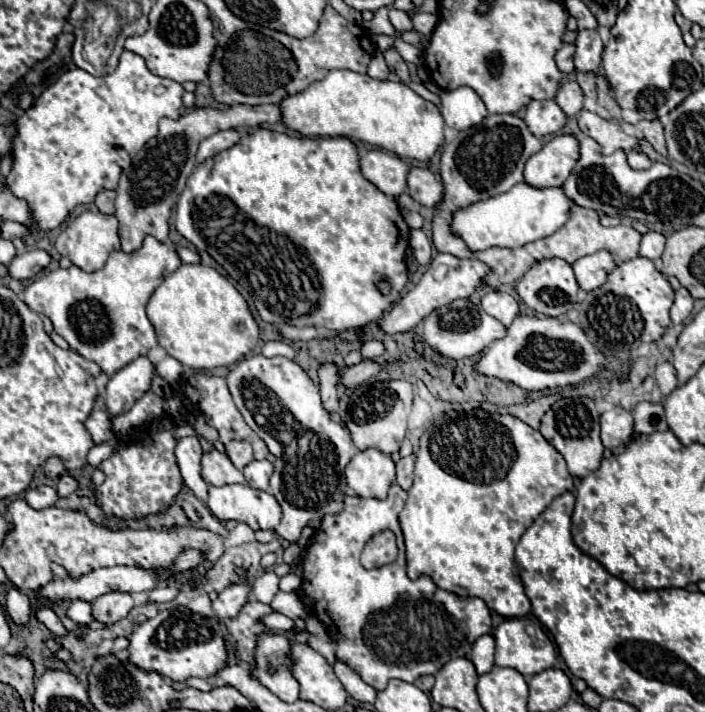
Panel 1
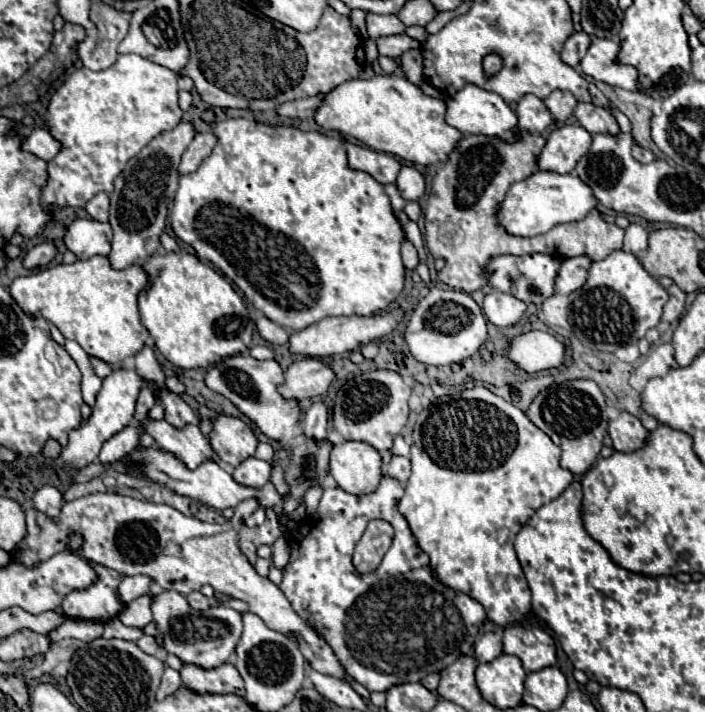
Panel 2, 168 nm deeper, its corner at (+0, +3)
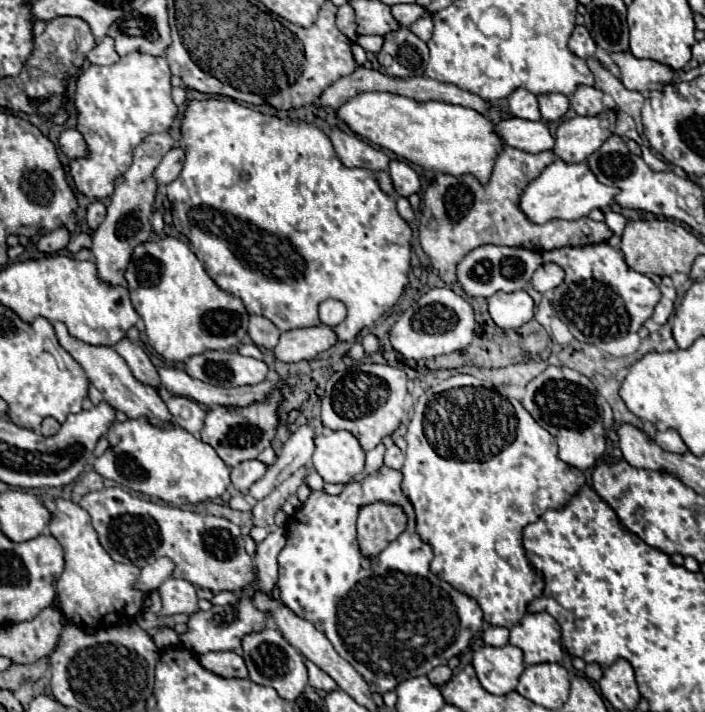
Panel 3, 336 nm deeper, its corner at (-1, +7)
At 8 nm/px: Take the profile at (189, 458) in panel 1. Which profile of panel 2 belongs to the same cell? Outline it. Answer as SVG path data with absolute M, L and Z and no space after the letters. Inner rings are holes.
M161 389L157 393L157 397L165 405L165 421L171 423L173 427L181 429L185 425L191 425L191 423L199 421L199 415L179 395L173 395L173 393L167 393L165 389Z

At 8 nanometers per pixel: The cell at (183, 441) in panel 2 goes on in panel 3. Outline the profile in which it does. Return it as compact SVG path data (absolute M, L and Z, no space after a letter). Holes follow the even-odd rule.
M54 323L56 329L56 337L60 341L60 345L80 363L80 367L84 369L88 381L104 395L106 403L110 403L114 409L124 411L128 417L136 419L136 417L148 417L154 425L162 423L162 421L172 421L170 413L164 405L164 401L160 399L158 391L146 383L140 383L138 379L134 379L132 371L128 369L126 361L112 349L112 347L102 347L102 345L88 345L80 339L74 339L64 323Z

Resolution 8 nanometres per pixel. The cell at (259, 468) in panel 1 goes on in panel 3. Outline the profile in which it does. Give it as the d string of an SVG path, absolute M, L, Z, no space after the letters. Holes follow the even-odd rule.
M258 459L242 461L238 467L230 469L230 481L236 491L246 493L250 489L250 485L256 483L264 473L266 473L266 465L260 463Z

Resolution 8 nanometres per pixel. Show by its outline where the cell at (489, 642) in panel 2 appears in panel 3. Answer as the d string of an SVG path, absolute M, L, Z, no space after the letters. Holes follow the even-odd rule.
M488 627L482 635L486 645L492 647L504 647L508 643L508 629L506 627Z

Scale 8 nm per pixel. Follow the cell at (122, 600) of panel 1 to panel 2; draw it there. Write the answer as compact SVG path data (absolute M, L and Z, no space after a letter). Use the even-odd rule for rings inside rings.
M135 575L135 577L123 577L123 581L117 587L117 597L123 605L131 603L133 599L145 595L151 589L151 579L145 575Z

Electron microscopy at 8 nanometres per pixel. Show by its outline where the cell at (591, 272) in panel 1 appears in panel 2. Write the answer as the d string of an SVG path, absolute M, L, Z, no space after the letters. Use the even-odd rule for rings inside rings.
M577 255L577 257L563 259L563 265L561 265L559 275L557 275L555 291L559 295L569 295L569 293L577 291L577 287L583 287L585 279L589 277L591 263L593 261L587 255Z

